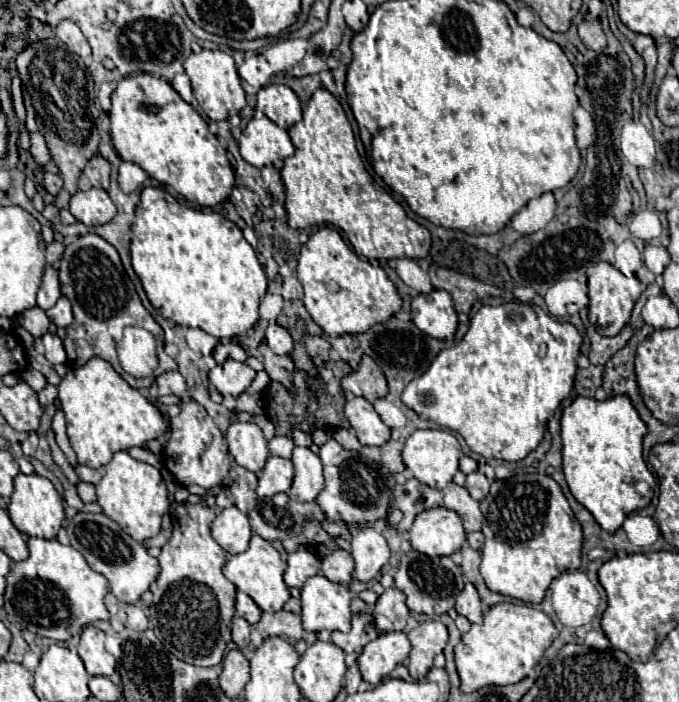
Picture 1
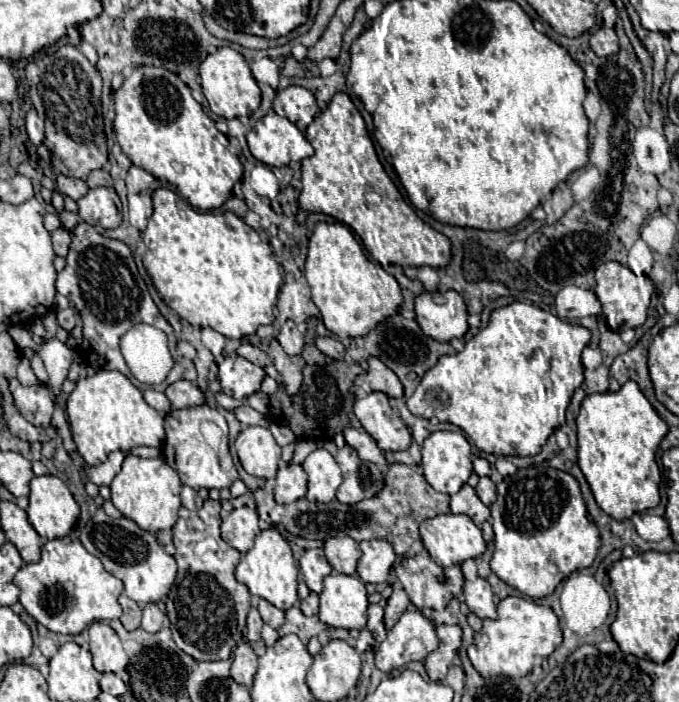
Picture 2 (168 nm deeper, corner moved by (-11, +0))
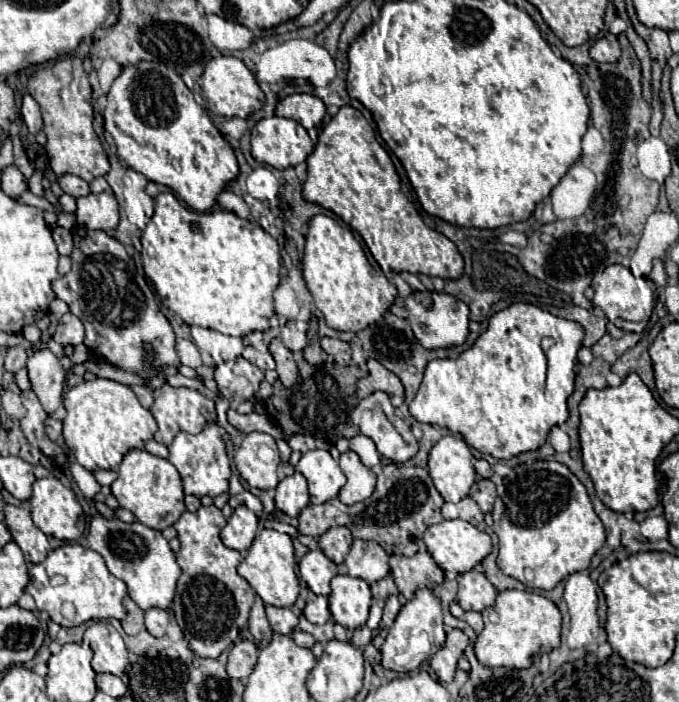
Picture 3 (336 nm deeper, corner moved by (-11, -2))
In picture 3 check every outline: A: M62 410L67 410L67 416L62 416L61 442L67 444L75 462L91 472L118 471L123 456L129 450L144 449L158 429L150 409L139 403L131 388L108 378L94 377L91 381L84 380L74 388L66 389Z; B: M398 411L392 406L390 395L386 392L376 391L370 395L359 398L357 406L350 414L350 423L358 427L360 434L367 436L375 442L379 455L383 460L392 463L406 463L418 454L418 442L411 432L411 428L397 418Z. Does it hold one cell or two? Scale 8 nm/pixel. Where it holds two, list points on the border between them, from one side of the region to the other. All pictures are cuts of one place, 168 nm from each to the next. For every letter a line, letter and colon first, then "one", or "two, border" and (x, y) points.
A: one
B: one

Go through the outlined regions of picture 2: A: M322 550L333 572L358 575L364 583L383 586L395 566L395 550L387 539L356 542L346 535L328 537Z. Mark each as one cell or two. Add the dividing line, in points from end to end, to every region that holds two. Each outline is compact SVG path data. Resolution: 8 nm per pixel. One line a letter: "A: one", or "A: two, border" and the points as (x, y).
A: two, border (358, 542), (361, 554), (356, 563), (356, 574)

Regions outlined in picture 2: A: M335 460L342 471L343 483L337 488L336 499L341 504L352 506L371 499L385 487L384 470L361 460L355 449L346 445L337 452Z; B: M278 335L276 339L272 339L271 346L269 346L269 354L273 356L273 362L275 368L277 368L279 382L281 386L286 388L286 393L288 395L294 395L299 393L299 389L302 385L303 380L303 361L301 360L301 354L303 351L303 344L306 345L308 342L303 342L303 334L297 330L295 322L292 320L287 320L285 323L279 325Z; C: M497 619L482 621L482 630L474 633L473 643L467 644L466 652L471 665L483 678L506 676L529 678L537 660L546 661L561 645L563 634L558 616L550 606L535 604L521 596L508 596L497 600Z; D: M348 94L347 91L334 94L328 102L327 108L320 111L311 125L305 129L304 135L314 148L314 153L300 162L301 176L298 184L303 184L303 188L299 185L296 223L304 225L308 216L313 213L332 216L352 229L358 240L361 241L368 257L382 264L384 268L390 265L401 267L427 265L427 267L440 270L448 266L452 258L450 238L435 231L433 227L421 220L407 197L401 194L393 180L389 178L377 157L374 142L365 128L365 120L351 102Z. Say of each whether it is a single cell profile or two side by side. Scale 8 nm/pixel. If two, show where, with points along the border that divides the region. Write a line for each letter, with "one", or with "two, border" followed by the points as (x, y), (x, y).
A: one
B: two, border (276, 338), (280, 347), (286, 353), (299, 356)
C: one
D: one

